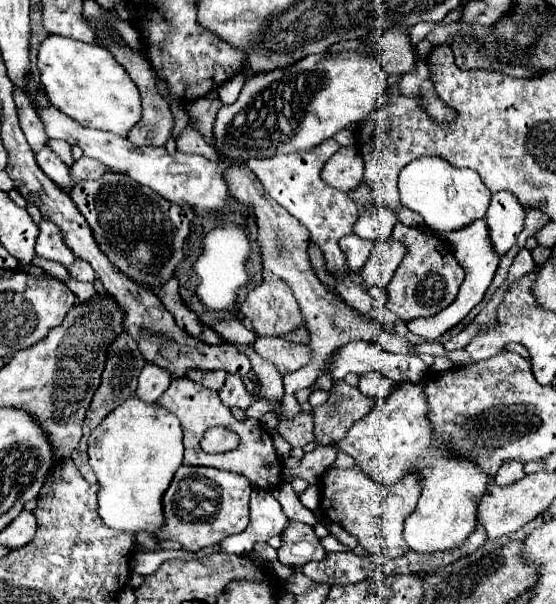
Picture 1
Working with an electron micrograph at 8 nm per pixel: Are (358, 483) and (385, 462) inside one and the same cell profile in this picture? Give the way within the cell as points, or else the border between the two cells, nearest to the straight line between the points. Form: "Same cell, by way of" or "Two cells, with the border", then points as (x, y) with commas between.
Two cells, with the border (355, 465), (361, 467), (364, 474), (369, 475), (370, 478), (383, 485), (396, 483), (406, 475), (406, 472), (418, 473), (421, 476), (421, 480)

